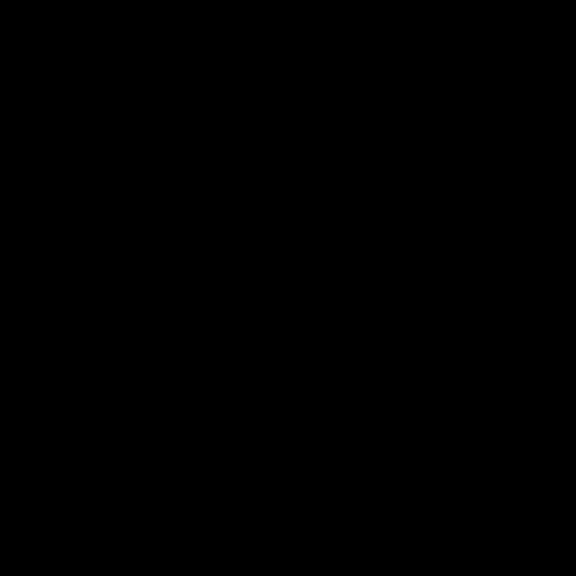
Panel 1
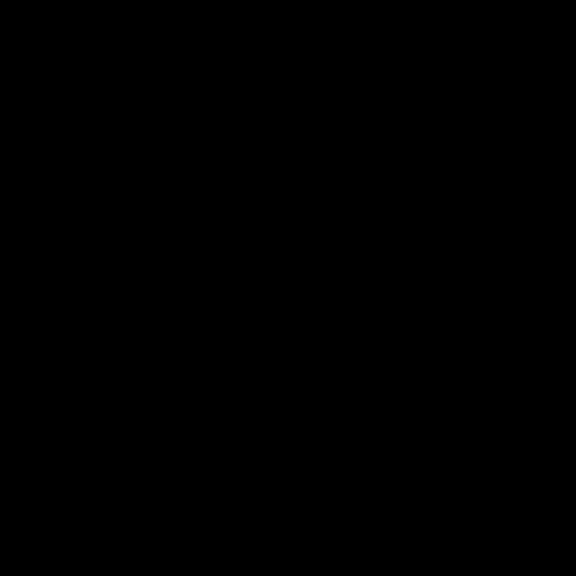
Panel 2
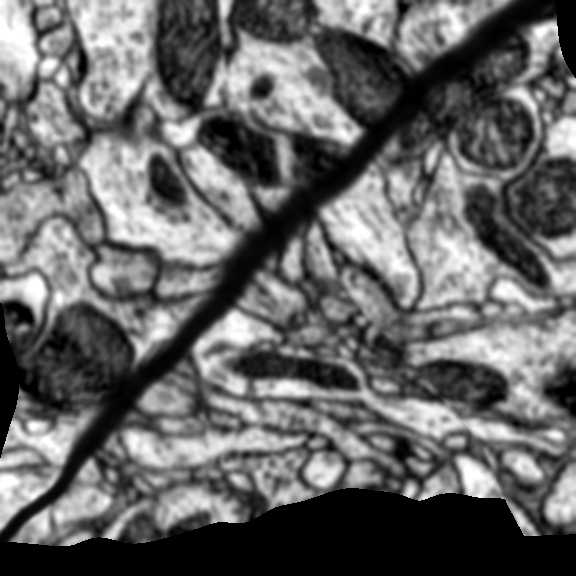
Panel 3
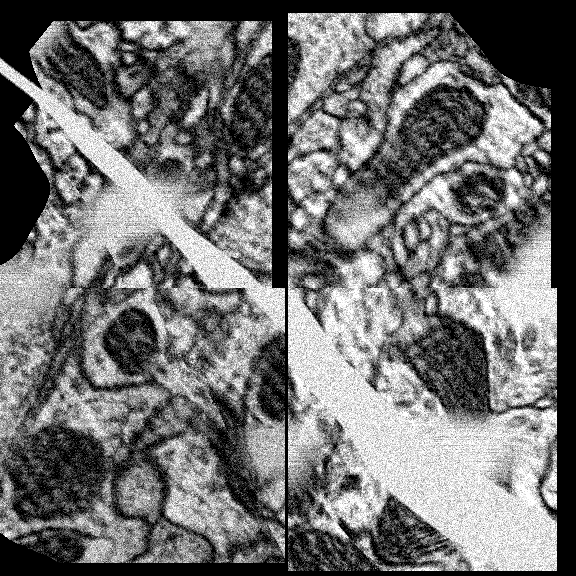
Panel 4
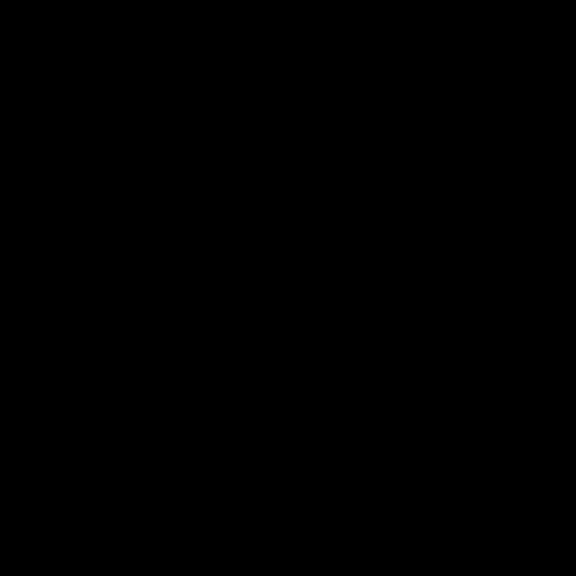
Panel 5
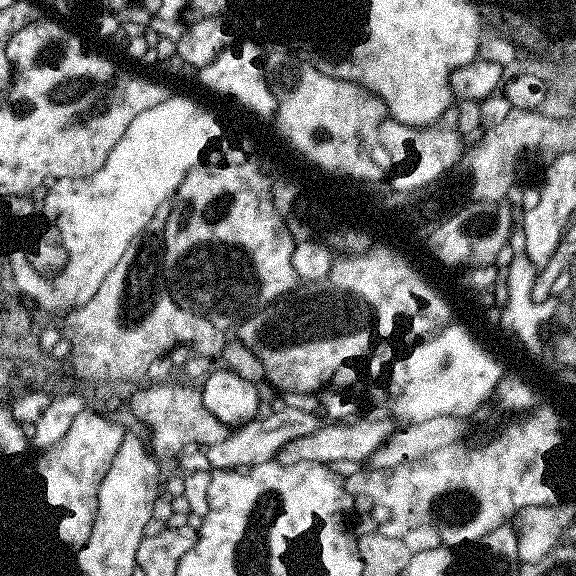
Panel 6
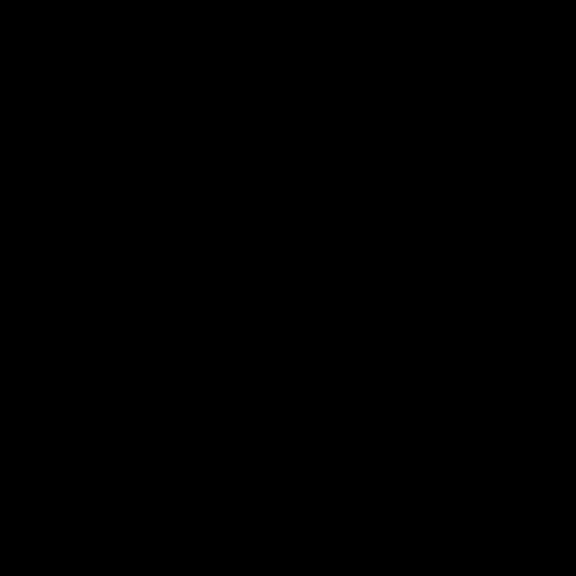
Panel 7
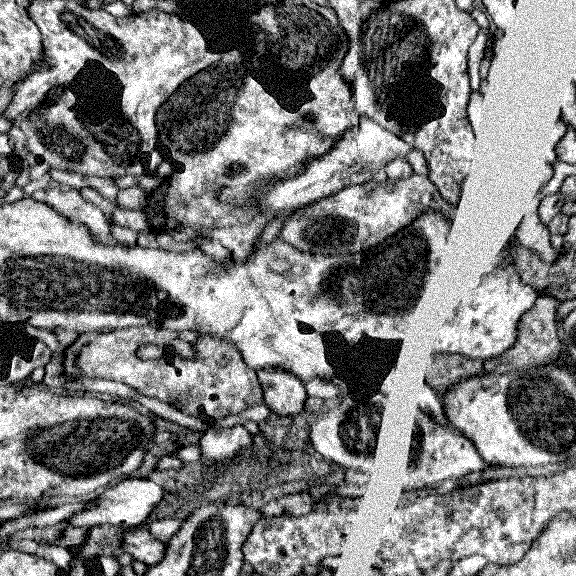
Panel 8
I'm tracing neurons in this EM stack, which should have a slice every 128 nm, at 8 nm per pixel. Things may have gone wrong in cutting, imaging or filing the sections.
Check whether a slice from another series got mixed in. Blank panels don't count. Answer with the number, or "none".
none

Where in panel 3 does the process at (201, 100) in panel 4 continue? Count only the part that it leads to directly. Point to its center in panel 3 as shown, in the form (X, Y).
(384, 386)

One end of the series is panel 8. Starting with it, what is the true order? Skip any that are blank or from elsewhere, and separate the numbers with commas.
8, 4, 3, 6

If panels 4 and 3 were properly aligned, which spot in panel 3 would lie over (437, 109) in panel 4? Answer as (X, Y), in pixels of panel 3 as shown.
(552, 216)

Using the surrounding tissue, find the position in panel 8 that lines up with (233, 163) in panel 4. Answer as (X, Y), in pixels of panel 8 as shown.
(175, 429)

